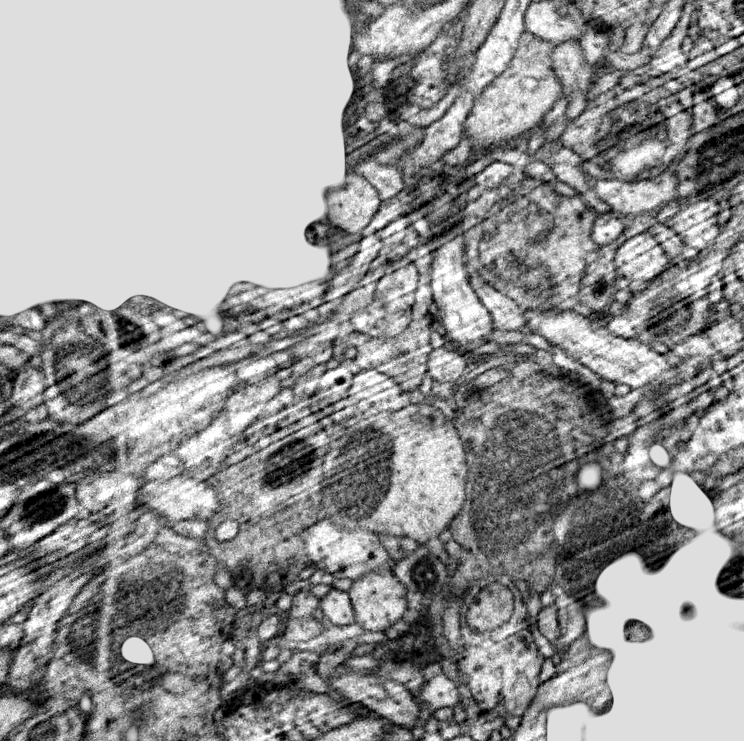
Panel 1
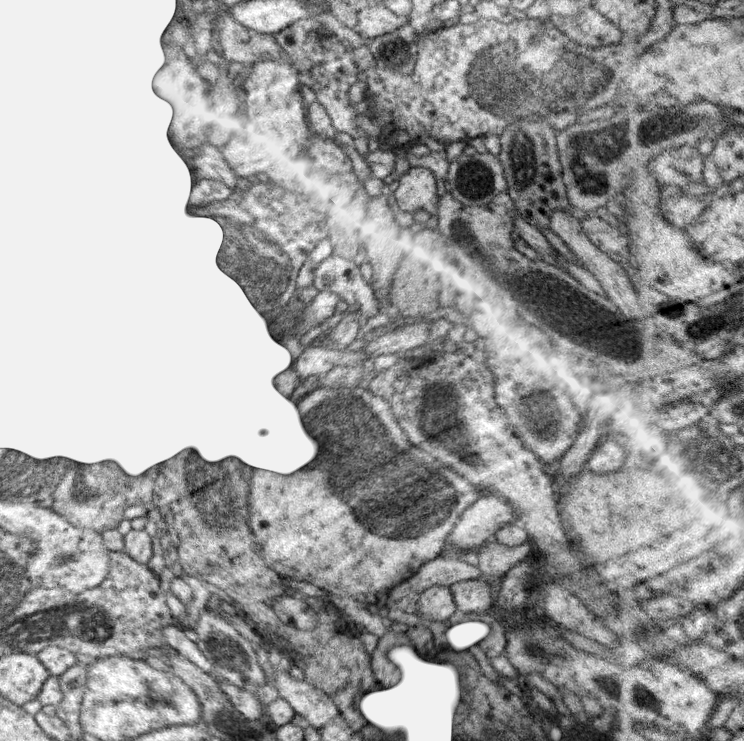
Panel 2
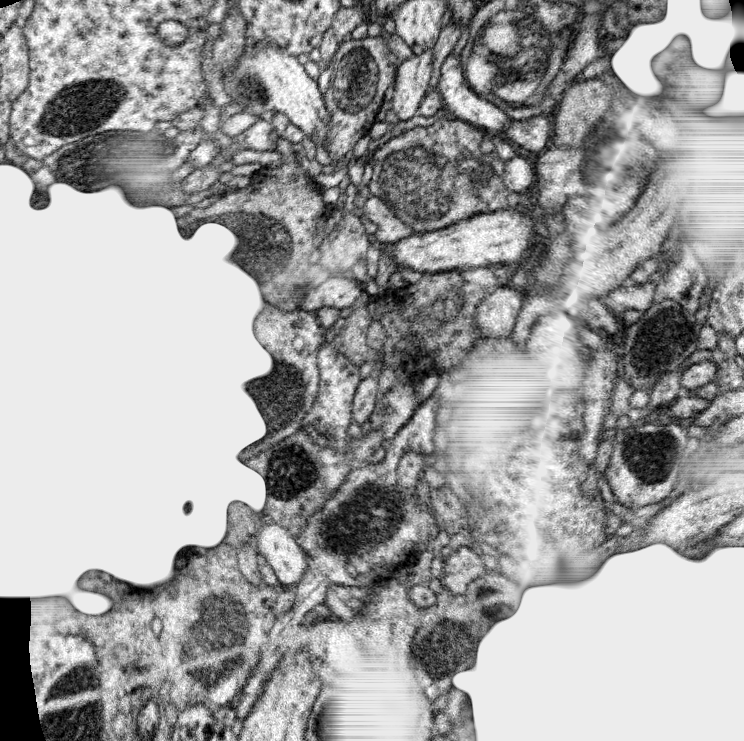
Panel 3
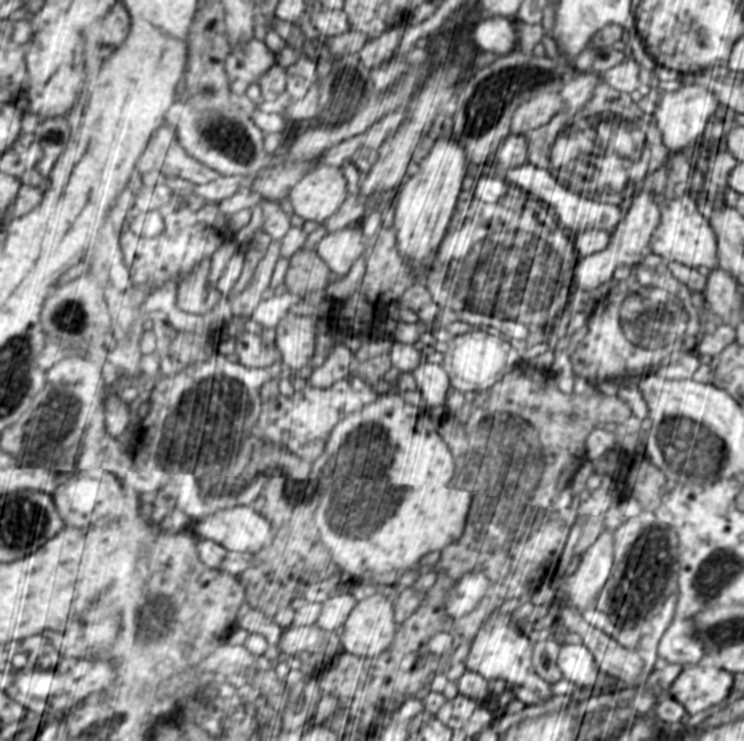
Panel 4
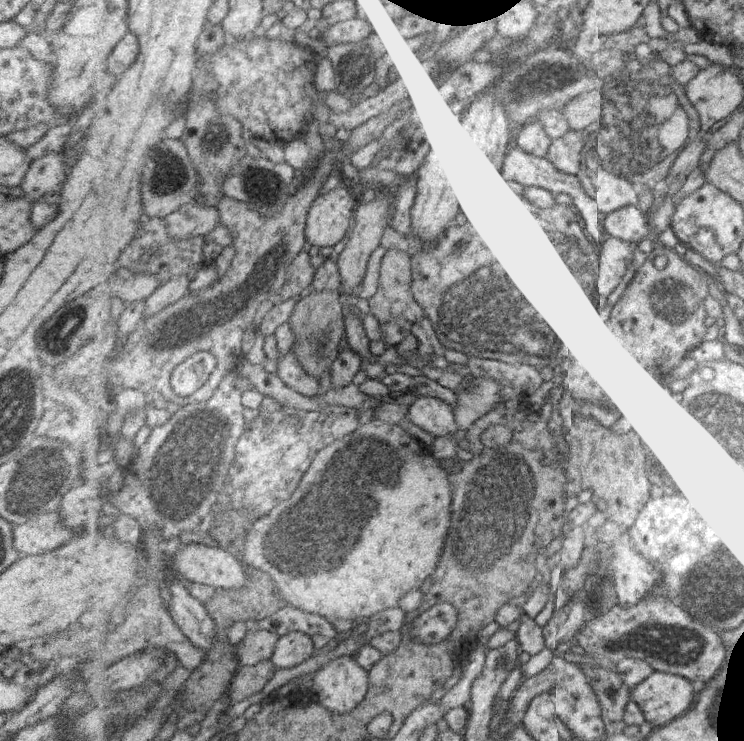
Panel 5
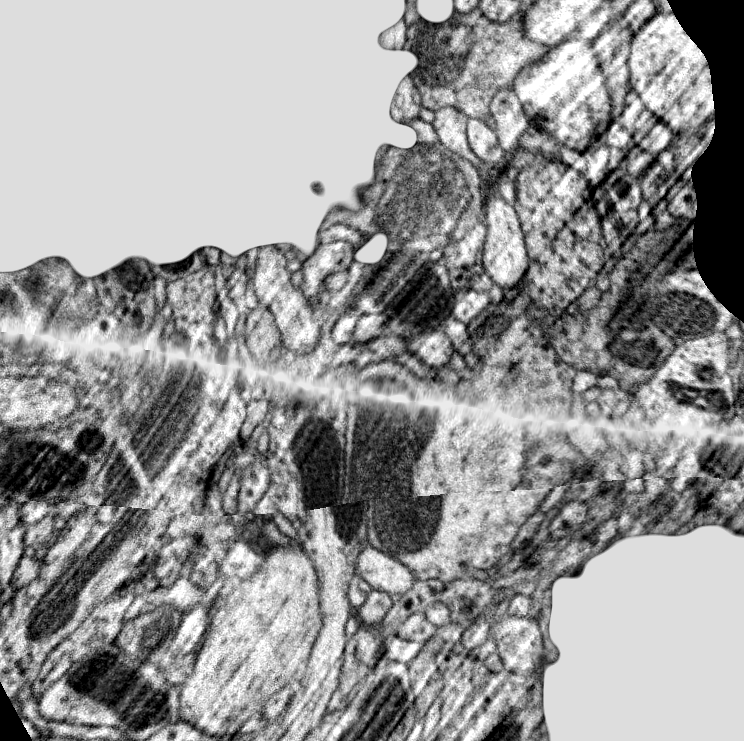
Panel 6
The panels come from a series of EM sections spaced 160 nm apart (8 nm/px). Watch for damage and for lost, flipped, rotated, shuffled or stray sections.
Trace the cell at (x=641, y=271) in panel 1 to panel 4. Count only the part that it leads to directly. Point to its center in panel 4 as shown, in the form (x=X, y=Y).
(x=631, y=244)

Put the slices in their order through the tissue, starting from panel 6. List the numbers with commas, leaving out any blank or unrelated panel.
6, 2, 5, 4, 3, 1

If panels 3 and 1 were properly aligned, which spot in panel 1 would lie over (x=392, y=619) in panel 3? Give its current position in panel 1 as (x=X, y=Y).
(x=123, y=435)

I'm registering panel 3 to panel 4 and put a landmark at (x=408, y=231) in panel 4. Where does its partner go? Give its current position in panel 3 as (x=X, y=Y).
(x=488, y=252)

